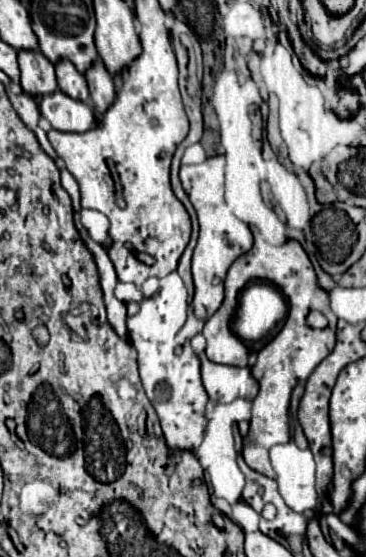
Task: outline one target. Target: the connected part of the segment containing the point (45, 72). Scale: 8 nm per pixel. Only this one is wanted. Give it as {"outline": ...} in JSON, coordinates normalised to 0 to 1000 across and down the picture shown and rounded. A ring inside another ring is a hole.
{"outline":[[[107,88],[52,92],[57,156],[79,171],[134,171],[156,163],[145,113]]]}

